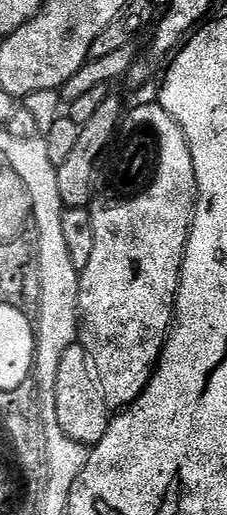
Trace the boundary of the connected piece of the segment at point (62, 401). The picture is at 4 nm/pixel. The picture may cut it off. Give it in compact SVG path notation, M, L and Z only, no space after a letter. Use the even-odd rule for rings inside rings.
M82 343L69 347L61 356L57 372L56 409L59 426L65 435L88 447L94 447L111 426L113 410L105 399L105 387L101 387L97 363L93 363L93 355L85 351Z

